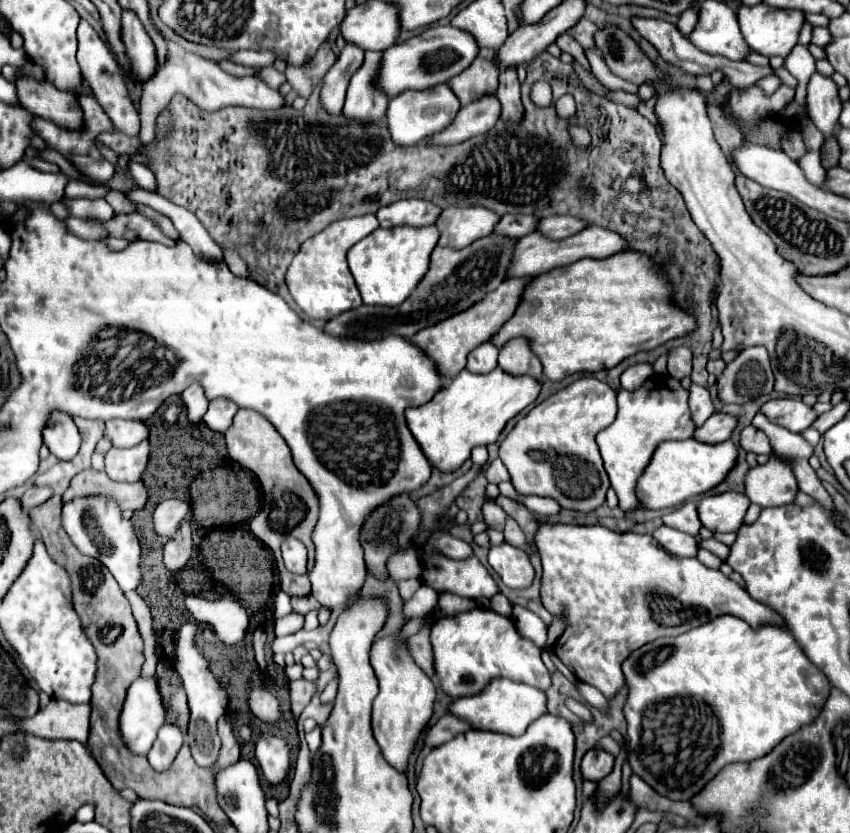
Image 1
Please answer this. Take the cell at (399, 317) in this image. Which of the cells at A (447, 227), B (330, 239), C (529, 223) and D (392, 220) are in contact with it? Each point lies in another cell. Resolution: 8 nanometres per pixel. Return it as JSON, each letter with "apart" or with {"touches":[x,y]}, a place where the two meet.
{"A":{"touches":[466,245]},"B":{"touches":[342,313]},"C":{"touches":[505,236]},"D":"apart"}

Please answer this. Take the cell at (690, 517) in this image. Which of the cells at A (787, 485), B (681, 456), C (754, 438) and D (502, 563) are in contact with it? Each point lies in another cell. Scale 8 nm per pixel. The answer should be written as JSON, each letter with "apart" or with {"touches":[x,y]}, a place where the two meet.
{"A":"apart","B":{"touches":[677,506]},"C":"apart","D":"apart"}

